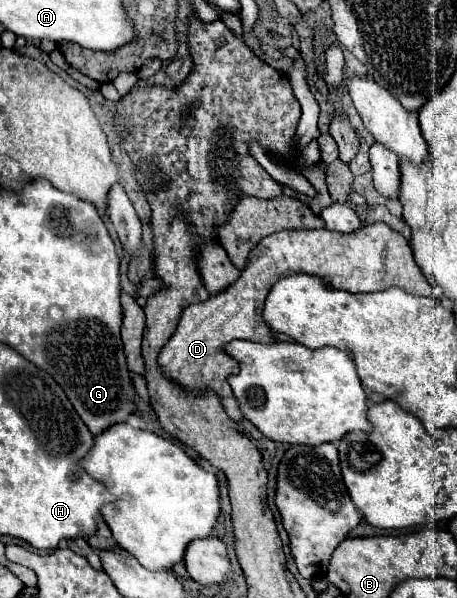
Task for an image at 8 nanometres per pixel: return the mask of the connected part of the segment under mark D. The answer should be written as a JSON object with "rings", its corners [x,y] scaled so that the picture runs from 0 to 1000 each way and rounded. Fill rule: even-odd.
{"rings":[[[816,373],[777,390],[733,390],[720,383],[685,386],[611,386],[554,413],[540,446],[523,467],[497,483],[462,493],[444,507],[400,517],[392,543],[357,587],[348,590],[348,610],[383,640],[400,640],[414,654],[435,647],[462,647],[475,661],[510,661],[497,644],[497,627],[523,624],[523,607],[488,587],[488,580],[514,567],[597,574],[602,557],[575,533],[575,503],[597,473],[615,463],[667,457],[711,467],[724,480],[764,490],[812,490],[847,480],[882,480],[908,493],[947,497],[947,480],[930,470],[926,453],[904,433],[904,420],[891,400],[851,383],[842,373]]]}

